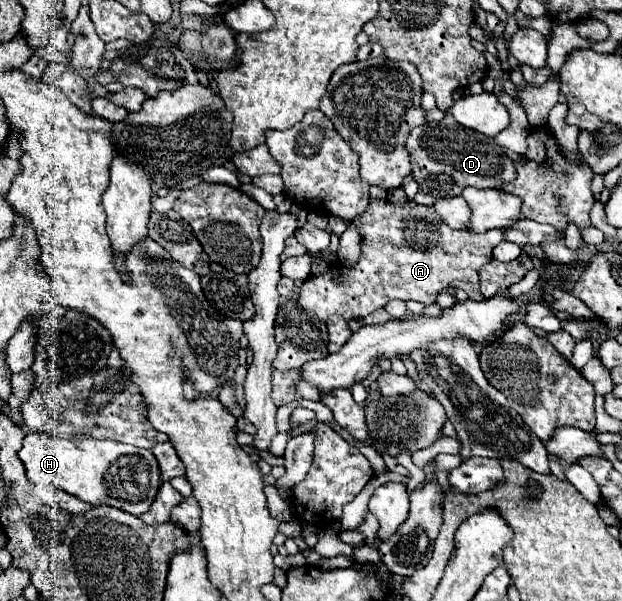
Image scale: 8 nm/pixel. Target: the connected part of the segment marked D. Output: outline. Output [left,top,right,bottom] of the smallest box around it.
[405,115,515,199]

